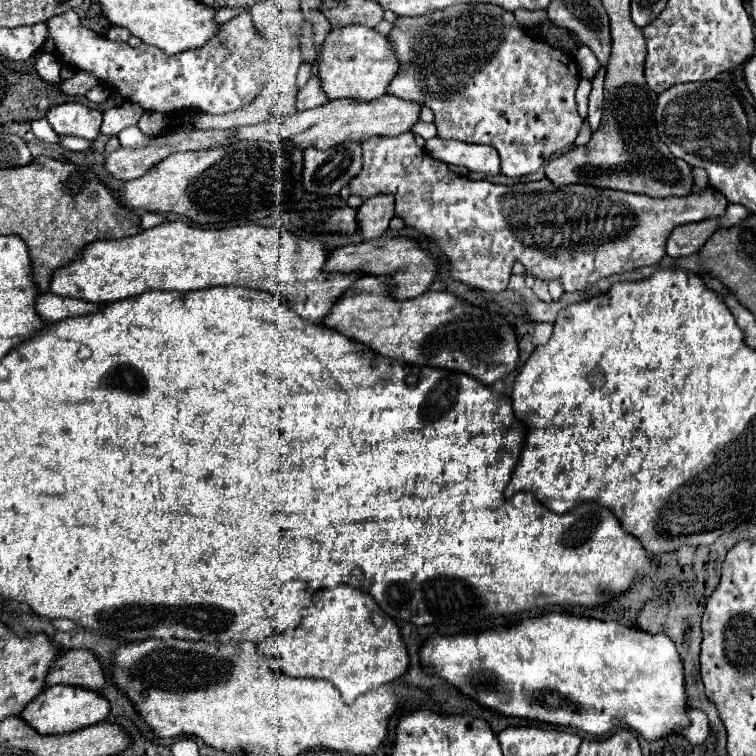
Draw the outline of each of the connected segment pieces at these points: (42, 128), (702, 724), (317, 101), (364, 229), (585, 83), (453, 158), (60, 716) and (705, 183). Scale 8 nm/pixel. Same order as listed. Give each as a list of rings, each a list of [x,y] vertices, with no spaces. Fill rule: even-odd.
[[[41,118],[41,120],[35,120],[35,122],[31,124],[31,128],[33,128],[33,132],[35,132],[35,136],[37,136],[39,140],[45,140],[45,142],[59,144],[59,134],[51,130],[51,124],[49,124],[45,118]]]
[[[689,710],[689,726],[681,730],[681,734],[691,742],[691,744],[703,744],[705,738],[709,736],[709,720],[701,710]]]
[[[313,68],[313,78],[297,92],[297,110],[309,110],[309,108],[321,106],[325,102],[327,102],[327,96],[321,90],[321,84],[317,80],[317,70]]]
[[[377,196],[365,200],[357,208],[357,222],[359,222],[359,232],[363,240],[375,240],[379,238],[387,228],[393,218],[393,196]]]
[[[581,78],[579,88],[577,88],[577,110],[581,118],[587,116],[587,102],[589,102],[589,92],[591,92],[591,82],[587,78]]]
[[[435,136],[425,142],[425,148],[433,158],[455,166],[465,166],[471,172],[485,172],[489,176],[497,176],[501,172],[501,160],[493,146],[469,144],[461,140],[441,140]]]
[[[51,686],[45,688],[41,696],[31,700],[29,706],[25,706],[21,718],[41,734],[67,734],[103,722],[109,716],[109,710],[111,710],[109,702],[95,690],[73,688],[73,686]]]
[[[693,168],[693,188],[691,188],[691,192],[697,194],[697,192],[703,192],[707,188],[711,188],[707,172],[701,170],[701,168]]]

